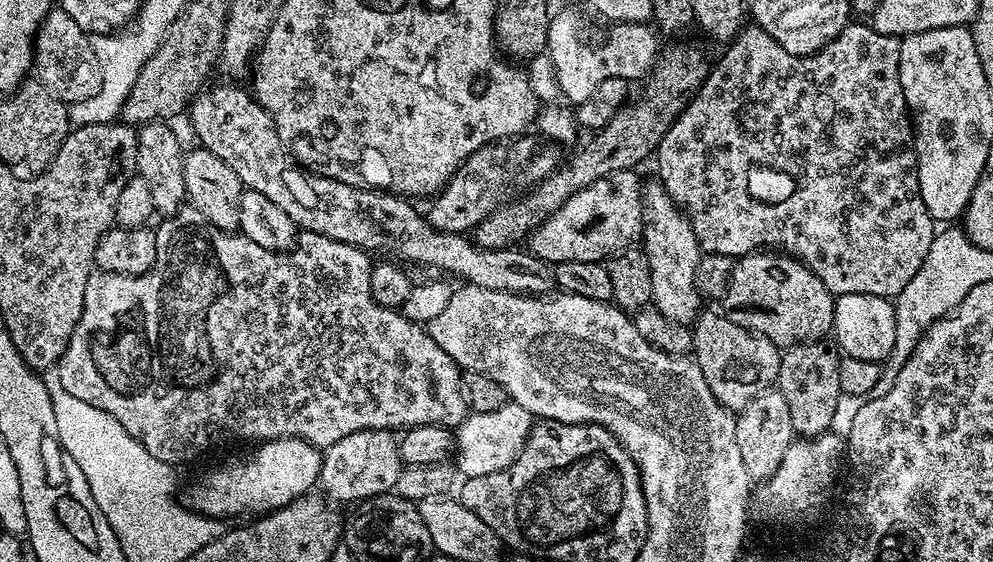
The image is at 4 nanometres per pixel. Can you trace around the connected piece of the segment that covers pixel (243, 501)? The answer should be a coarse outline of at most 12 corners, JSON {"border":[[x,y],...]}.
{"border":[[270,440],[189,486],[221,522],[284,508],[317,487],[322,452]]}

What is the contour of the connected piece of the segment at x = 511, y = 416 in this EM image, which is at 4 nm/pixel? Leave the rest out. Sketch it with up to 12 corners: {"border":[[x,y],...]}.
{"border":[[511,402],[455,429],[464,478],[506,470],[534,417]]}

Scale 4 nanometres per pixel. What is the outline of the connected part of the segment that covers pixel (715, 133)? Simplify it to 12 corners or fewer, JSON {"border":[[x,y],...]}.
{"border":[[755,22],[657,146],[701,253],[895,298],[934,221],[898,36]]}

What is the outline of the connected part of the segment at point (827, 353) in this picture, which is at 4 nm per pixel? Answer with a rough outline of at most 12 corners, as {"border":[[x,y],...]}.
{"border":[[824,342],[780,357],[775,387],[800,438],[836,420],[840,356]]}

